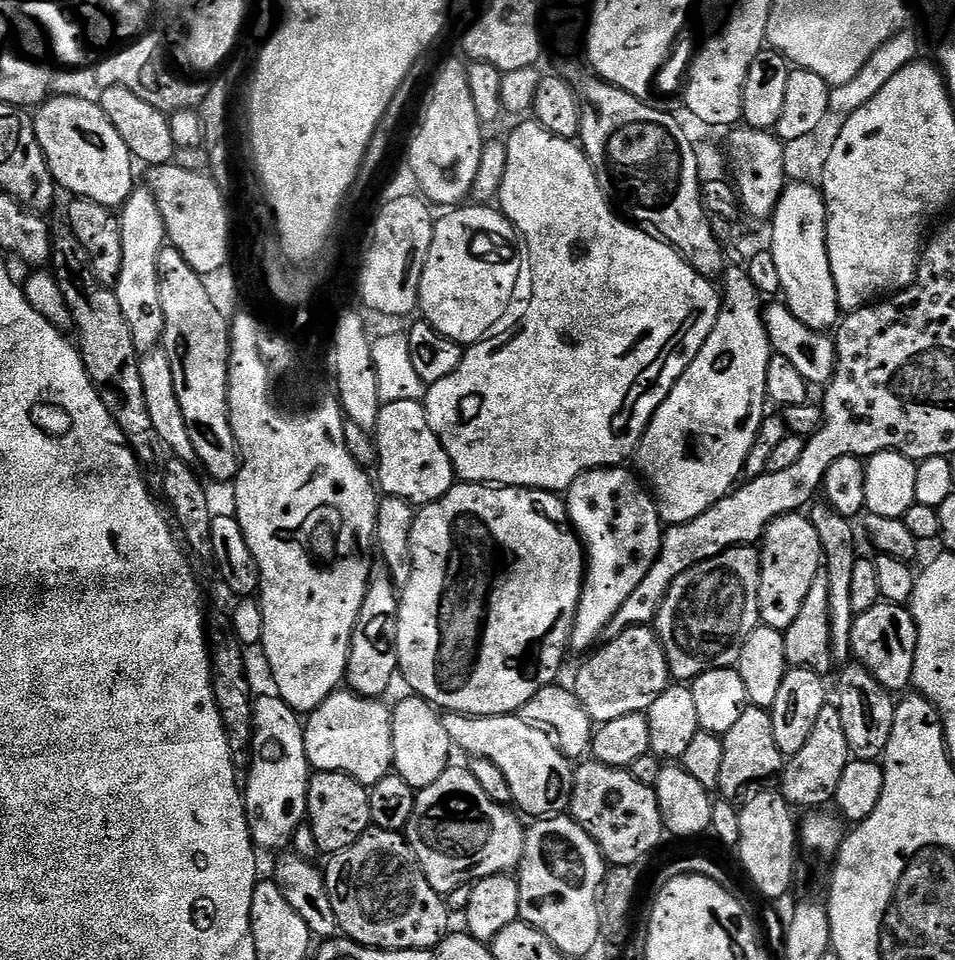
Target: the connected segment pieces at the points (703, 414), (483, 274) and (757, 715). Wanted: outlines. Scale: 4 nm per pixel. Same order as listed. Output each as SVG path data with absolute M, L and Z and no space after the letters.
M729 267L722 276L724 288L722 284L720 313L718 314L718 322L714 322L714 330L710 334L710 338L706 338L706 342L702 346L702 350L698 350L694 362L690 362L690 366L682 374L682 378L678 378L678 382L670 390L670 394L662 402L662 406L658 406L658 410L653 414L652 420L648 424L648 429L644 432L644 437L640 440L639 448L637 448L634 453L635 463L640 463L641 473L639 472L639 475L646 481L647 487L650 489L651 495L655 499L656 509L658 510L661 521L668 526L673 524L685 524L694 518L698 518L698 514L710 510L710 506L717 504L721 498L728 495L729 492L737 487L738 481L741 479L744 471L746 454L750 454L750 446L754 446L754 438L758 438L758 430L762 426L766 415L766 409L764 409L764 404L766 405L766 401L768 400L766 370L770 366L770 358L774 353L772 350L772 343L768 341L768 332L764 329L762 297L760 293L757 292L754 282L750 282L747 271L745 271L743 267L731 268L732 267Z
M473 203L469 206L456 206L444 217L437 219L433 226L433 242L426 257L425 269L422 270L418 312L428 321L438 334L458 342L461 346L471 346L483 340L497 327L496 323L508 312L512 299L516 296L516 283L522 274L522 264L508 264L508 268L488 268L488 264L476 264L476 260L468 260L468 252L464 252L464 244L468 244L468 236L476 232L476 228L484 228L484 232L500 232L500 236L517 236L517 230L509 222L503 212L492 206Z
M745 708L742 718L738 718L738 723L722 737L724 745L722 746L722 774L720 775L719 795L723 799L735 801L739 798L747 797L749 794L755 794L765 787L767 780L775 781L784 771L786 758L782 750L778 750L778 742L774 742L774 722L772 713L767 708Z

